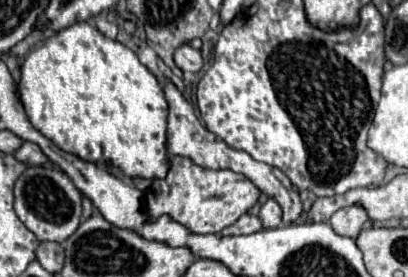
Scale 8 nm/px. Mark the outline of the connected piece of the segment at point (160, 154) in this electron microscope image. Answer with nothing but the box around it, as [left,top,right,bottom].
[18,21,168,179]

